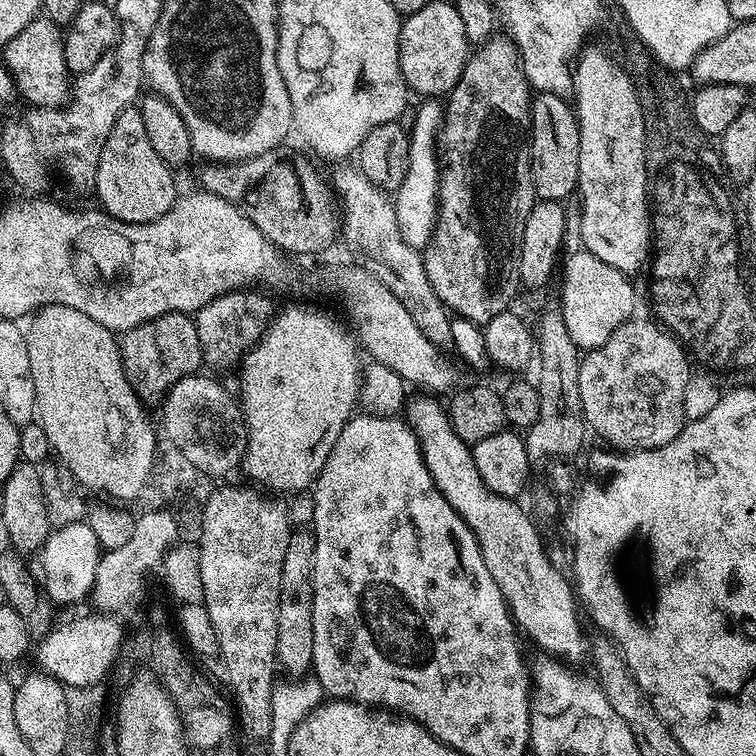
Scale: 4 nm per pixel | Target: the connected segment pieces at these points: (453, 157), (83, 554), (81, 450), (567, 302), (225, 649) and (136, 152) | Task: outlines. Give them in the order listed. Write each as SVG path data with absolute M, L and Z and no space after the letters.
M494 38L490 44L483 44L476 51L473 51L468 57L468 65L464 68L462 78L458 78L458 82L446 97L444 126L442 129L440 199L438 201L436 230L432 233L432 241L430 241L427 248L423 249L422 255L426 266L426 278L430 278L430 282L434 286L434 294L438 294L438 298L444 303L449 313L465 320L472 320L473 323L481 326L488 324L490 318L509 311L513 307L512 299L515 298L516 291L521 291L522 288L520 275L518 274L522 230L526 230L526 218L530 218L530 210L537 202L534 182L531 178L532 149L529 147L529 128L531 126L529 105L530 85L520 65L518 50L514 47L512 41L507 38Z
M87 522L53 528L38 553L38 576L42 581L43 595L49 601L57 600L60 604L72 604L75 600L85 599L94 586L101 555L98 538L94 538L94 530L90 530Z
M48 304L39 309L31 320L32 325L27 325L26 335L30 374L34 378L36 395L35 419L40 428L46 430L49 449L61 464L68 467L70 474L74 474L81 489L101 488L128 502L134 490L144 482L149 464L157 461L158 428L152 425L144 409L145 401L126 378L117 333L102 326L102 322L94 322L94 318L82 314L82 310L70 310L70 306L57 304Z
M585 252L571 253L567 257L568 261L563 261L562 272L564 268L564 285L560 288L560 305L558 311L566 322L566 330L570 330L570 338L574 338L576 347L581 350L589 348L597 348L602 346L602 342L606 342L606 338L610 338L610 334L614 334L614 330L618 330L618 326L622 326L627 320L633 319L636 308L636 292L632 289L632 284L625 273L619 272L614 266L610 266L606 262L602 262L602 258L594 258L594 254Z
M242 488L213 490L206 502L198 533L200 549L200 590L202 603L210 614L214 634L218 638L218 657L224 663L228 684L232 687L234 708L238 713L238 728L252 740L266 742L270 738L272 720L272 691L278 683L278 598L282 561L286 559L286 546L294 531L288 522L287 503L276 502L259 491Z
M133 106L118 114L118 122L114 122L114 130L110 130L110 138L106 138L106 146L102 146L102 158L96 171L96 187L94 195L100 199L99 207L116 220L126 224L149 224L151 220L162 218L169 212L178 199L176 180L172 177L173 169L162 158L158 158L158 150L150 143L146 134L146 125L142 123L139 107Z

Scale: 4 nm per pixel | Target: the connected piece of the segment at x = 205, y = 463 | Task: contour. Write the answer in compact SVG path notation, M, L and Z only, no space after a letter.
M197 374L195 376L183 376L181 380L178 382L174 382L172 387L168 389L167 392L164 393L162 397L162 403L164 403L164 428L162 424L162 432L168 435L168 440L173 444L172 448L175 449L177 453L183 459L191 464L199 472L204 472L205 475L211 478L217 478L217 476L224 476L227 472L232 472L241 467L242 459L244 457L244 446L248 441L248 432L244 429L244 413L240 410L240 405L238 403L237 397L235 395L232 396L227 392L226 389L223 388L222 385L219 384L216 380L211 380L210 377L204 376L205 374Z

